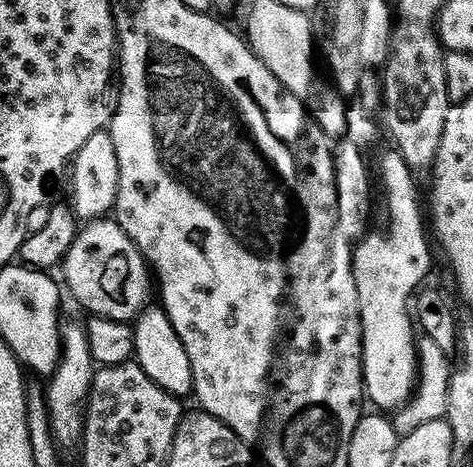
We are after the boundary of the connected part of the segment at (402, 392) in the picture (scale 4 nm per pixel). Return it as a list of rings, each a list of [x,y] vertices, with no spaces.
[[[395,147],[388,148],[378,155],[377,165],[375,161],[375,177],[379,182],[380,196],[381,193],[385,196],[385,217],[389,222],[386,223],[385,229],[379,230],[378,233],[376,231],[366,233],[351,249],[355,291],[361,312],[363,393],[368,400],[370,397],[377,404],[374,406],[381,411],[393,411],[404,405],[413,396],[417,383],[417,346],[415,321],[411,316],[411,294],[422,284],[421,276],[429,269],[430,241],[427,236],[427,221],[423,216],[423,201],[422,198],[421,201],[417,198],[417,185],[413,182],[414,170],[410,169],[399,150]]]

